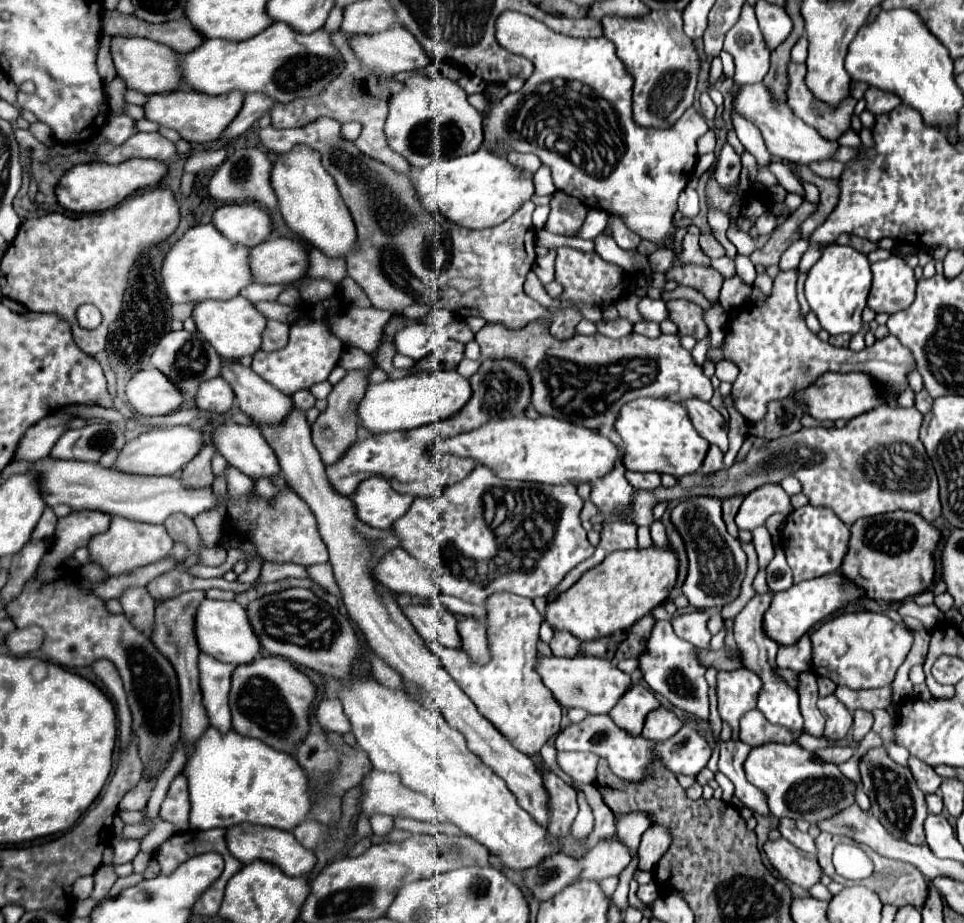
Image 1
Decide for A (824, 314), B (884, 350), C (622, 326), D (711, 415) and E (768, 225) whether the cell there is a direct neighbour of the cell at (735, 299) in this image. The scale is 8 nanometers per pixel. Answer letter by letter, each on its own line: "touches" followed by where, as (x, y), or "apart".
A: apart
B: touches (739, 307)
C: apart
D: apart
E: apart

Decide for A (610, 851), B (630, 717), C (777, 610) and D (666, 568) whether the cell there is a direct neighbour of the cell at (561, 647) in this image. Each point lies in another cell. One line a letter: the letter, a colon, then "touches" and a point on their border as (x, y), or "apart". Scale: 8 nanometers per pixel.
A: apart
B: apart
C: apart
D: touches (569, 632)

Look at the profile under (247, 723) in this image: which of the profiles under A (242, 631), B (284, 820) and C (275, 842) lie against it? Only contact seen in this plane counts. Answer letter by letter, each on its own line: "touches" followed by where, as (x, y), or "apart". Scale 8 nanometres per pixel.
A: touches (250, 662)
B: touches (262, 741)
C: apart

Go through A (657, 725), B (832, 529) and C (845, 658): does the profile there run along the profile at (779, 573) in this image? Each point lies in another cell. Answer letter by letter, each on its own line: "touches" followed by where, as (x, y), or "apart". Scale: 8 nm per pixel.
A: apart
B: touches (786, 559)
C: apart

